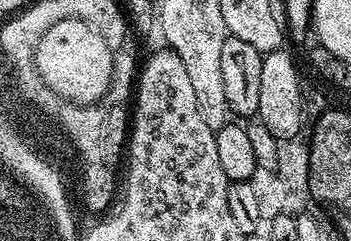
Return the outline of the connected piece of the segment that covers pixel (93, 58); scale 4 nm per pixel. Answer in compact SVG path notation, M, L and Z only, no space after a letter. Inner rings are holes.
M80 19L57 21L57 26L48 34L47 40L41 41L39 64L42 71L47 71L49 85L53 85L55 91L63 91L63 95L71 95L71 99L80 99L80 101L95 99L95 95L103 95L109 89L113 77L113 53L109 45L101 37L99 31Z

